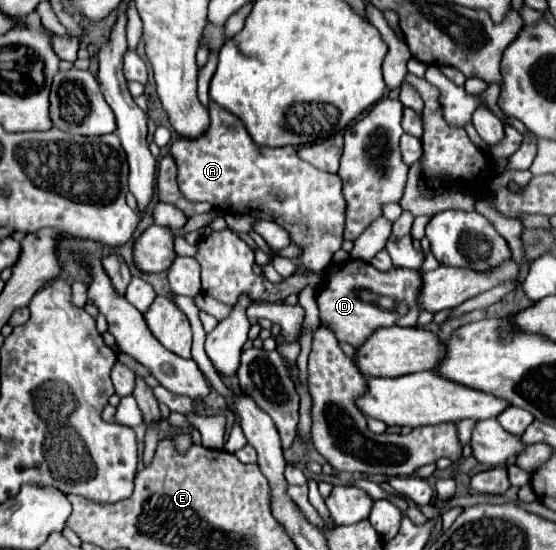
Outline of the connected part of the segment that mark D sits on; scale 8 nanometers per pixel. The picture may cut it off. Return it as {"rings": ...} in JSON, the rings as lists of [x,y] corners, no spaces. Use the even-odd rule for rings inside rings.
{"rings":[[[348,260],[328,278],[326,286],[316,294],[320,320],[332,326],[338,342],[346,342],[358,348],[378,328],[416,326],[420,314],[420,308],[416,304],[420,284],[422,278],[416,270],[392,268],[390,272],[378,272],[372,264],[364,260]],[[368,292],[376,296],[368,296]]]}

